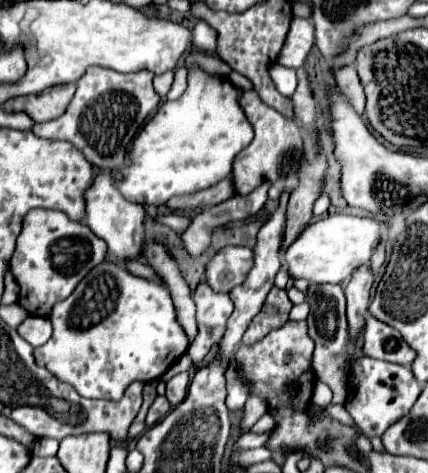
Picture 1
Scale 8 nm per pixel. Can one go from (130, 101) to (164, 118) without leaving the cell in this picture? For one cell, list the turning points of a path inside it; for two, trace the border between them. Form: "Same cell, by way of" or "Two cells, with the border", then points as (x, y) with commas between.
Two cells, with the border (112, 172), (117, 171), (117, 169), (123, 169), (128, 164), (131, 143), (140, 133), (141, 127), (152, 117), (152, 114), (162, 102)

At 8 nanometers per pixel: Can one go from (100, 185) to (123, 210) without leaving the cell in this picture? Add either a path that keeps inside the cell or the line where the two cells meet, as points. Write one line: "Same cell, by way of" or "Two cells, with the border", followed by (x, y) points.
Same cell, by way of (122, 206)

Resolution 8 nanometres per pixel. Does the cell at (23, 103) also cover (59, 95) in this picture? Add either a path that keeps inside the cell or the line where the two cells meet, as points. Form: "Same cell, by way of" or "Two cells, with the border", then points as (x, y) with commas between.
Same cell, by way of (49, 102)

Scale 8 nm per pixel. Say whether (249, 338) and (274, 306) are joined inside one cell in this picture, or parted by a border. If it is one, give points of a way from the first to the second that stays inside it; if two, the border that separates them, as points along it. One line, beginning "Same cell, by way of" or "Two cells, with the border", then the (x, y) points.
Same cell, by way of (265, 326)

